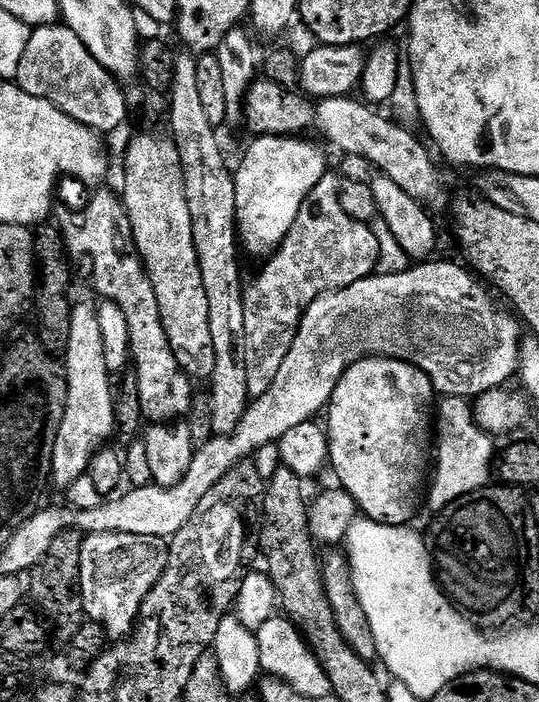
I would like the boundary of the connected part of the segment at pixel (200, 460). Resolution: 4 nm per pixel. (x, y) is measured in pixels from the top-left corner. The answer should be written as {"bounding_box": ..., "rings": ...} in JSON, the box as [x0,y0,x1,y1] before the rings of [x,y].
{"bounding_box":[75,435,241,540],"rings":[[[234,435],[230,436],[214,436],[211,441],[206,443],[201,449],[200,447],[193,453],[190,470],[184,476],[182,482],[176,484],[172,488],[157,488],[155,485],[146,484],[144,488],[138,488],[122,498],[112,498],[103,501],[100,506],[88,506],[85,508],[75,509],[76,518],[88,518],[92,520],[92,526],[81,526],[80,532],[92,535],[94,533],[128,533],[135,536],[146,537],[151,540],[168,540],[172,538],[179,530],[190,520],[190,516],[194,513],[194,509],[198,506],[200,499],[212,490],[222,478],[234,469],[240,463],[241,458],[236,454],[234,448]]]}

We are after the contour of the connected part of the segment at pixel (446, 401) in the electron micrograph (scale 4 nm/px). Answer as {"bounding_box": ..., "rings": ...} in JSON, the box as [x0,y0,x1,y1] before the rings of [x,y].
{"bounding_box":[426,396,494,512],"rings":[[[444,396],[440,401],[434,412],[434,471],[426,492],[426,504],[436,512],[451,509],[457,502],[489,487],[488,479],[494,476],[494,440],[480,427],[473,405],[463,396]]]}

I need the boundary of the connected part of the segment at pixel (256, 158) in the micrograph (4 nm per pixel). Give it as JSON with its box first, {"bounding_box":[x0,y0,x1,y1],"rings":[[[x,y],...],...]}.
{"bounding_box":[234,136,330,258],"rings":[[[258,136],[234,172],[239,239],[256,256],[267,258],[290,234],[307,196],[330,172],[324,152],[308,138]]]}

